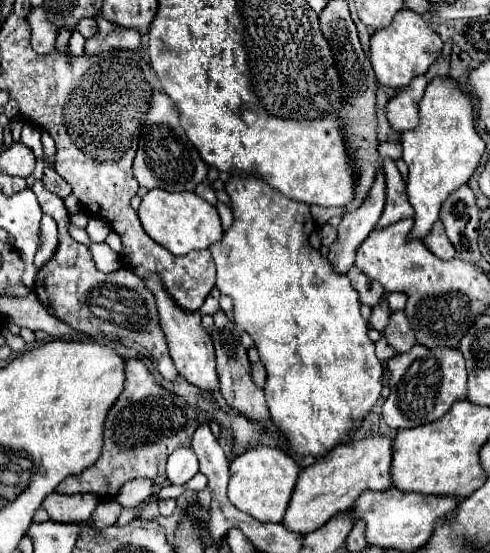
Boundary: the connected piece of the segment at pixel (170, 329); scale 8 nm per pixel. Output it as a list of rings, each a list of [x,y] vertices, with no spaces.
[[[157,275],[145,279],[145,285],[149,285],[149,289],[153,289],[153,295],[157,297],[161,327],[163,327],[163,333],[167,337],[169,353],[171,353],[171,359],[175,363],[177,373],[181,377],[185,377],[191,385],[199,387],[201,391],[219,393],[219,379],[217,379],[217,369],[215,369],[213,341],[205,333],[205,329],[201,327],[201,315],[199,313],[181,313],[181,309],[177,309],[177,305],[173,305],[173,301],[169,301],[169,295],[165,293],[165,289],[161,289],[161,281],[159,281]]]

